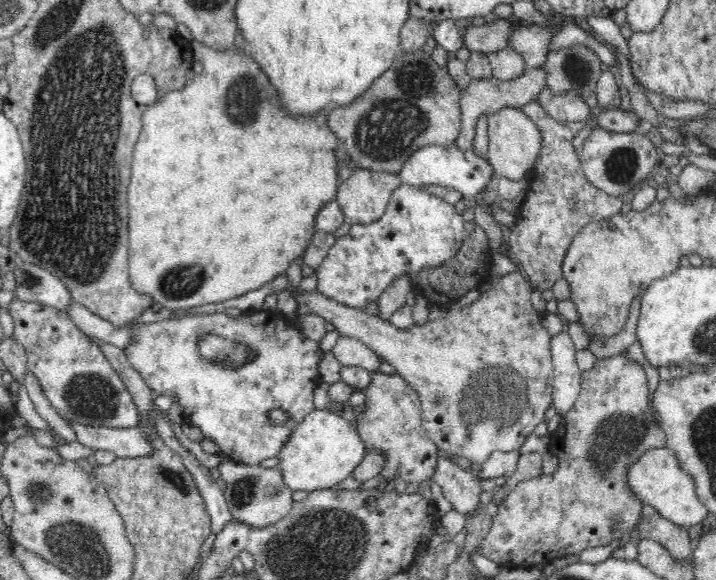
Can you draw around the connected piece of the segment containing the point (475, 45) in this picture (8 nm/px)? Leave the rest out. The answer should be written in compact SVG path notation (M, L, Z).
M499 18L487 19L487 23L482 26L471 25L462 33L463 50L486 55L504 50L509 45L509 27L512 27L512 24Z

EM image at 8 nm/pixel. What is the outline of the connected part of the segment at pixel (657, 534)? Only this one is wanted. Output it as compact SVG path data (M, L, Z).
M656 511L642 518L637 527L641 539L650 539L660 543L671 554L672 559L679 562L687 560L692 554L692 542L686 529L661 518Z

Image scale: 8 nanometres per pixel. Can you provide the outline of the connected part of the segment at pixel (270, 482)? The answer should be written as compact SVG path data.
M228 460L217 466L225 483L224 497L233 518L245 526L252 528L268 527L286 516L293 508L293 490L283 483L283 478L275 468L265 468L258 465L244 465L234 460Z

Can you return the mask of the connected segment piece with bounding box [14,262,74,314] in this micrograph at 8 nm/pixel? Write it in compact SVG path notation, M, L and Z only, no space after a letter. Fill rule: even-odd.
M19 262L14 270L17 286L14 294L23 301L32 301L54 307L67 314L67 308L74 303L57 276L28 262Z

